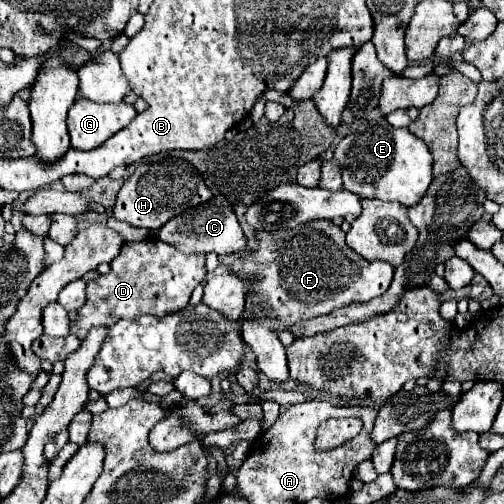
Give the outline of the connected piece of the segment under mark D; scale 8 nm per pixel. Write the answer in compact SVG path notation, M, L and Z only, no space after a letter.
M149 237L141 243L125 243L121 253L111 261L111 271L87 283L87 301L77 311L77 335L85 339L93 325L115 325L119 319L135 319L139 315L163 317L185 309L193 289L205 279L205 255L183 255L175 247Z

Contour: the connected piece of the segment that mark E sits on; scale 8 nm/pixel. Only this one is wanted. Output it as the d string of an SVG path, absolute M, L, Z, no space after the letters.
M379 119L373 125L363 125L363 129L365 131L357 131L355 141L349 143L355 147L341 147L341 141L335 147L333 159L341 167L343 189L359 195L361 199L397 201L405 207L417 205L423 193L427 193L429 177L433 177L433 157L427 145L407 129L393 129L385 119Z

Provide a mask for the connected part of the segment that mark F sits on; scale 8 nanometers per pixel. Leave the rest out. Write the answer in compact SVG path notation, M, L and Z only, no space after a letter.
M327 219L311 221L295 229L259 231L257 239L259 249L251 257L239 259L237 255L225 255L219 257L219 263L231 267L241 279L251 281L247 297L253 303L263 301L273 309L273 317L285 325L327 315L353 301L371 301L391 285L393 265L387 265L387 261L363 261L345 243L345 233Z

